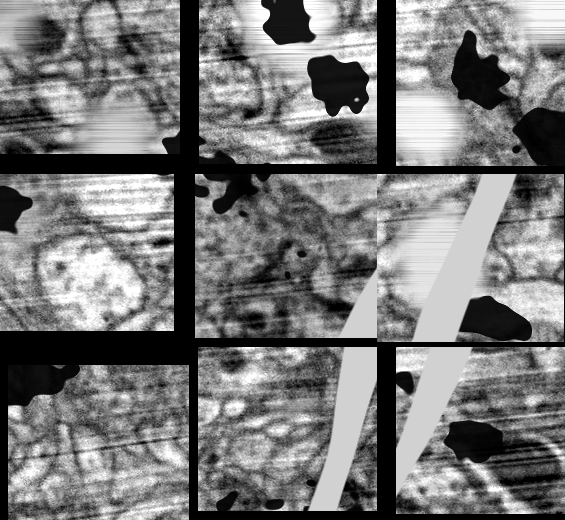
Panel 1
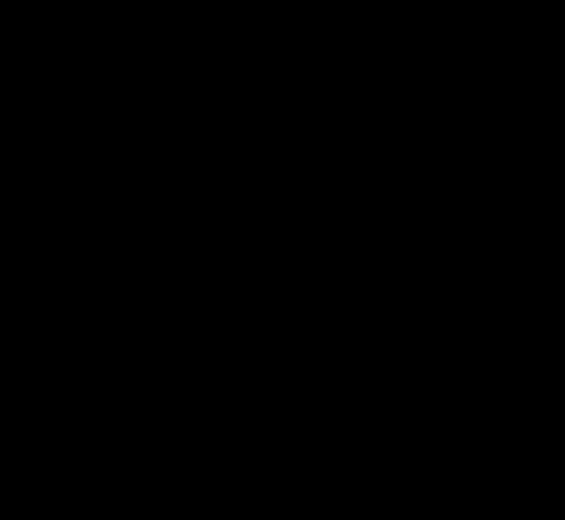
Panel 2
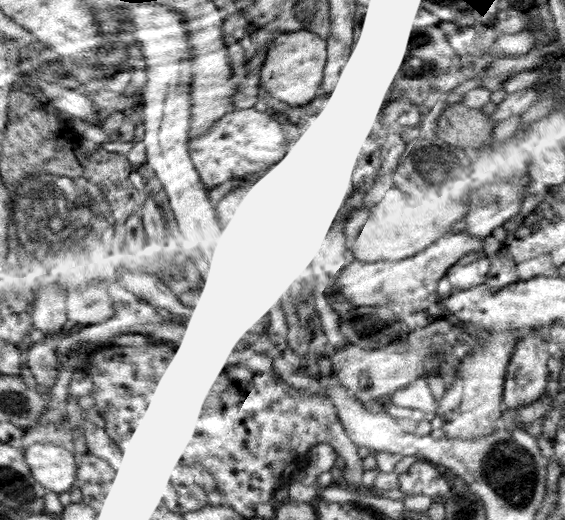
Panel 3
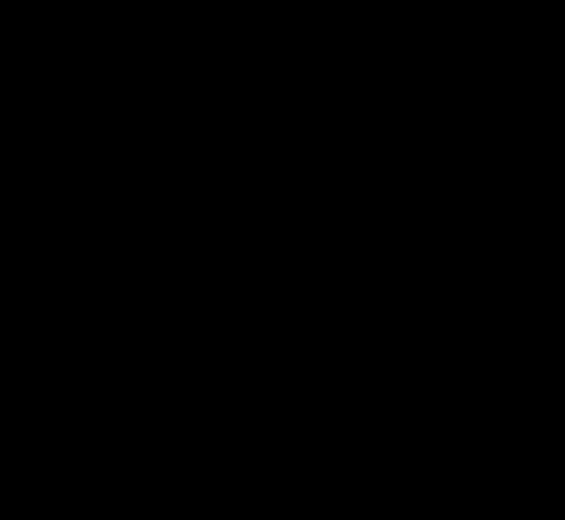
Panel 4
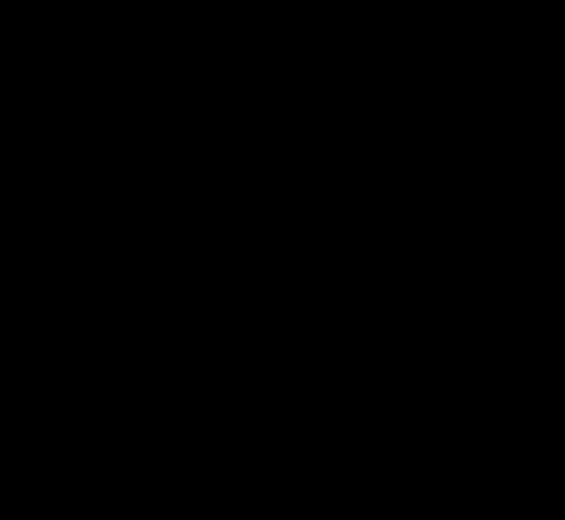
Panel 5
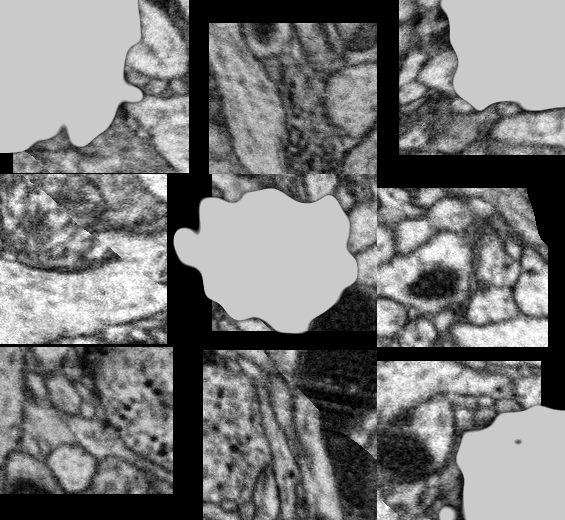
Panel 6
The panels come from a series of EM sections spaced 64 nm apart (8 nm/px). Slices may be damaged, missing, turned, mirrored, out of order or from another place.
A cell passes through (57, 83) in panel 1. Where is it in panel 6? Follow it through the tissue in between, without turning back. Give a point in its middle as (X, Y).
(75, 467)

